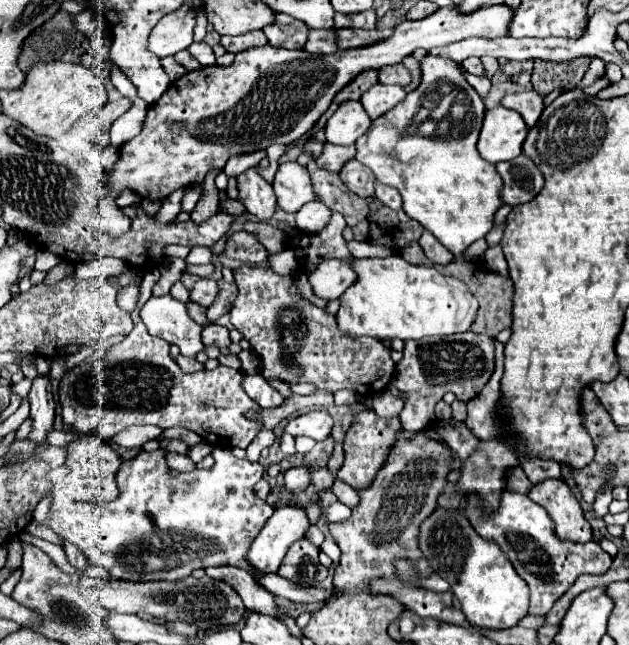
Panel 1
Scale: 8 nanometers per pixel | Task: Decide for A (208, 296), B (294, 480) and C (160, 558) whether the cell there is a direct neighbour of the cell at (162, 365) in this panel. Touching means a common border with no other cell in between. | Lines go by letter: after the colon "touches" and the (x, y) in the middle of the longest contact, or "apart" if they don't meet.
A: apart
B: apart
C: touches (222, 446)

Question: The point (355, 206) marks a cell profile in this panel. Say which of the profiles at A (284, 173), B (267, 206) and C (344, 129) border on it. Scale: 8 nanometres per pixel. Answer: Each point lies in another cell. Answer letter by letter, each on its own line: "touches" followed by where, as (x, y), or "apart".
A: touches (311, 183)
B: apart
C: apart

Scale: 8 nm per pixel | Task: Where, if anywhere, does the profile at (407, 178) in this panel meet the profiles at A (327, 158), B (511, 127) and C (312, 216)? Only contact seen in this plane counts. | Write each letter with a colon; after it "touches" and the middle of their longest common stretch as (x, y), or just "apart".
A: touches (356, 151)
B: touches (479, 151)
C: apart

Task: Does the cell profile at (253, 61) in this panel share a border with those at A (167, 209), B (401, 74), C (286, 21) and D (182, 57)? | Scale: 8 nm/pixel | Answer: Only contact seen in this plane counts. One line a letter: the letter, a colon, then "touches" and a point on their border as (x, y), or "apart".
A: touches (172, 192)
B: touches (389, 65)
C: touches (285, 48)
D: touches (195, 70)

